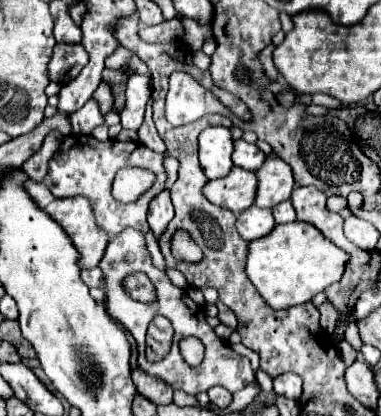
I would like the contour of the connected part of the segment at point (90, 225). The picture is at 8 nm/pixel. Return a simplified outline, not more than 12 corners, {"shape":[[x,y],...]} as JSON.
{"shape":[[34,180],[26,190],[72,238],[80,268],[96,268],[110,236],[86,196],[56,198]]}

